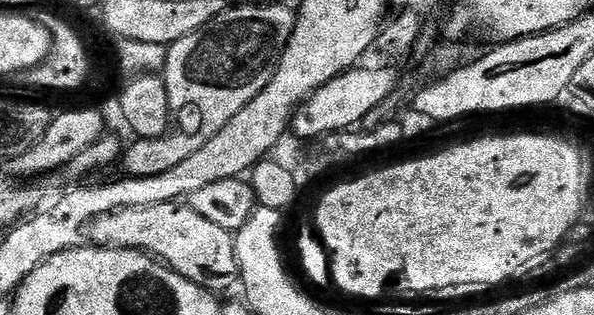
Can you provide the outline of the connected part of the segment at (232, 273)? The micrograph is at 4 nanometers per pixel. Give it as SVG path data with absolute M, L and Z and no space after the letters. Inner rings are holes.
M183 201L145 205L141 209L121 209L102 215L89 224L85 235L92 247L146 251L181 273L181 277L206 287L212 293L219 293L227 279L234 280L239 274L234 234L201 217L197 209Z

